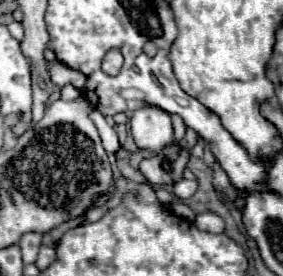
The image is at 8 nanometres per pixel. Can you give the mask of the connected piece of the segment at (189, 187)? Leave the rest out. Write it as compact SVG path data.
M180 180L180 182L174 184L174 194L178 198L190 198L196 190L198 190L198 182L196 180Z

